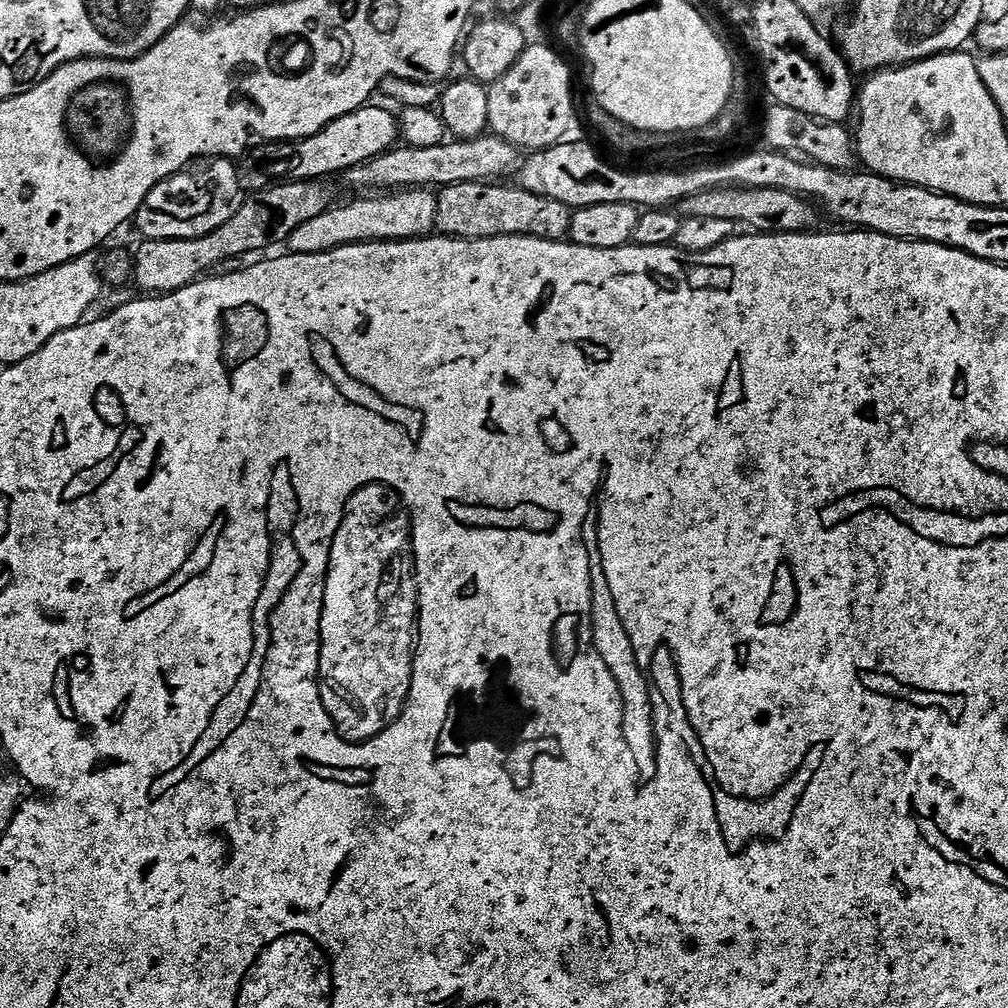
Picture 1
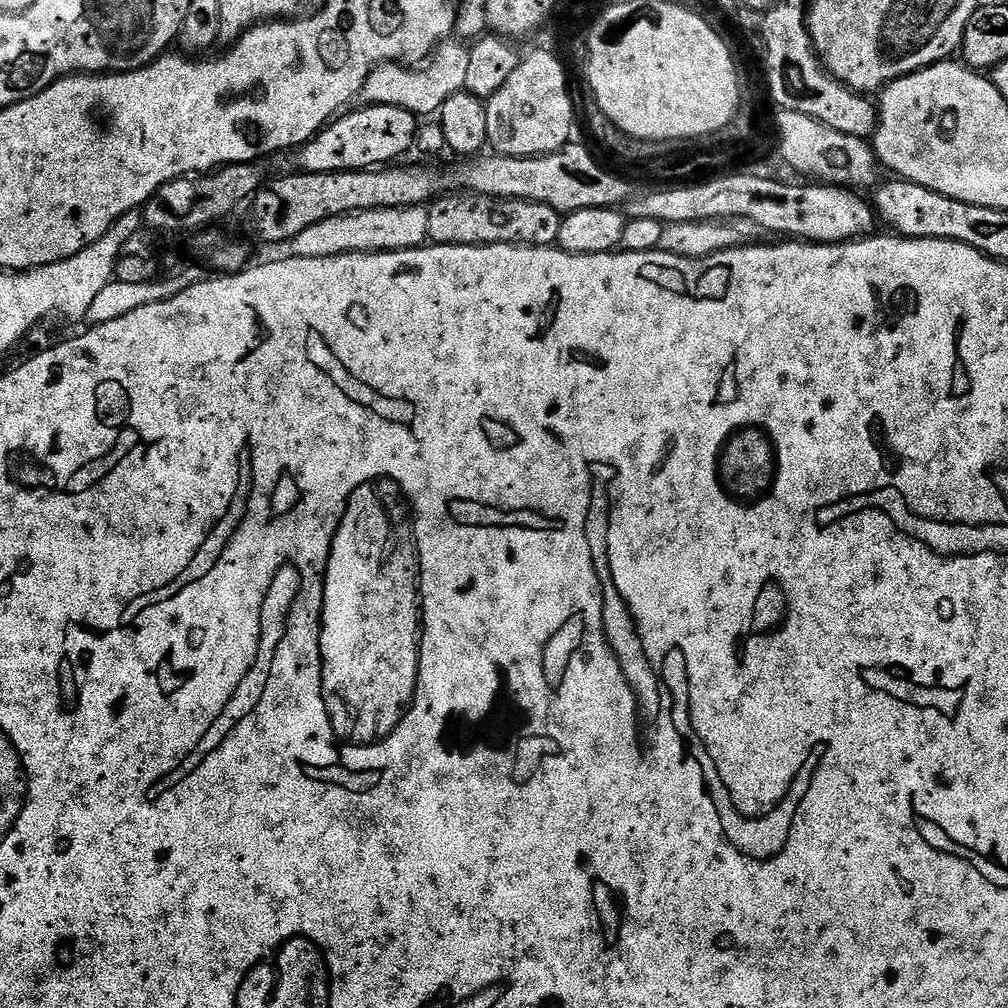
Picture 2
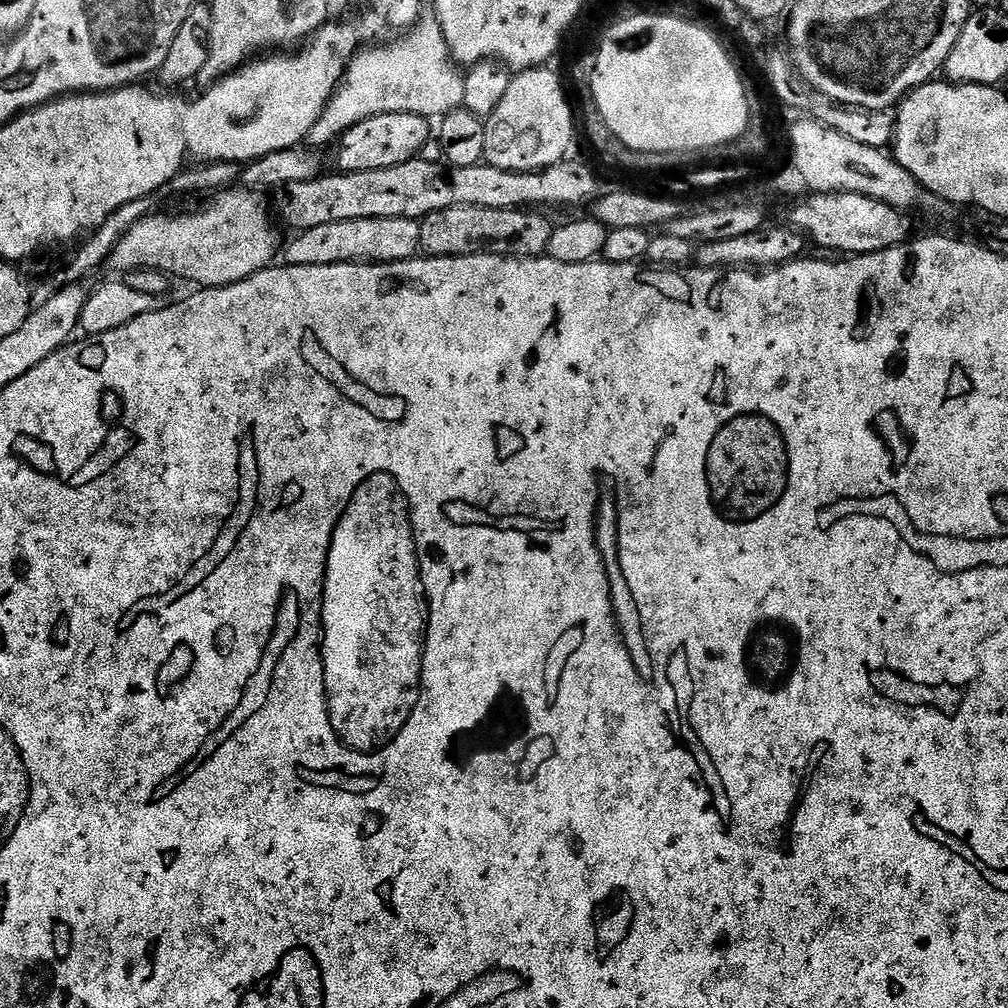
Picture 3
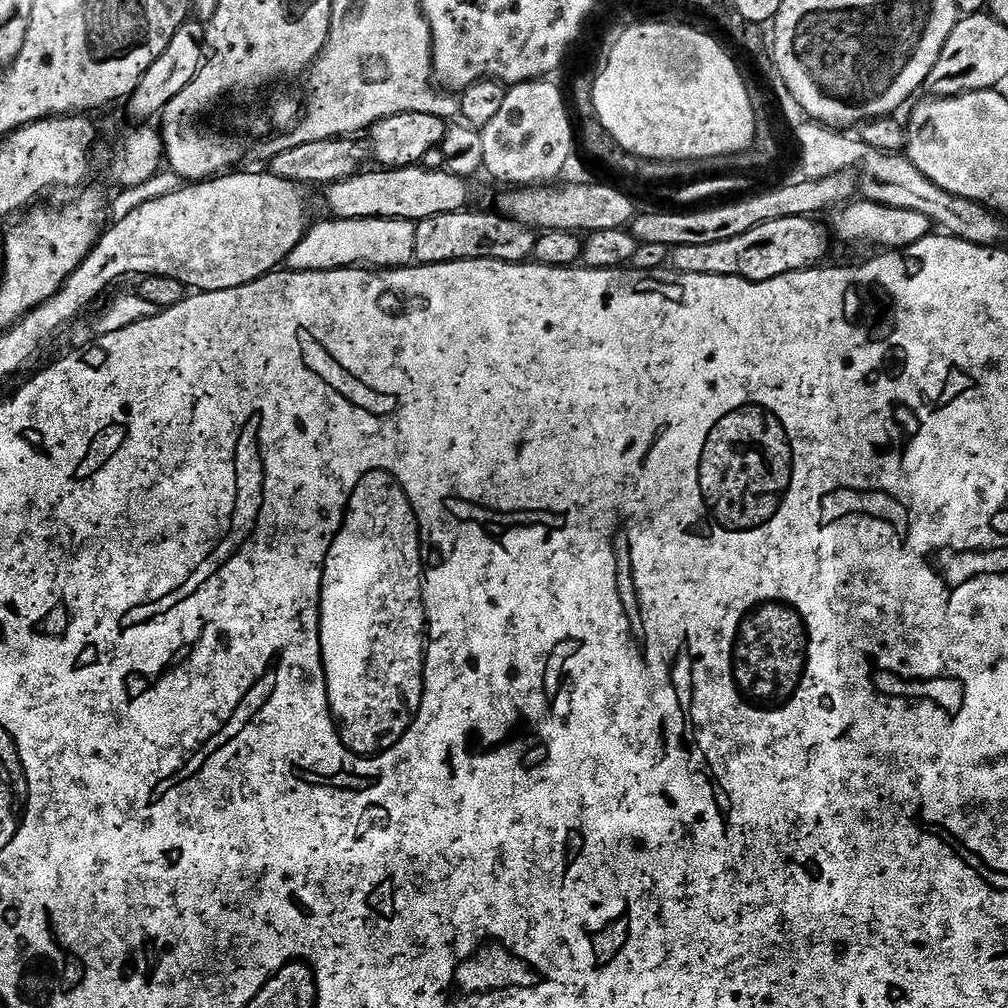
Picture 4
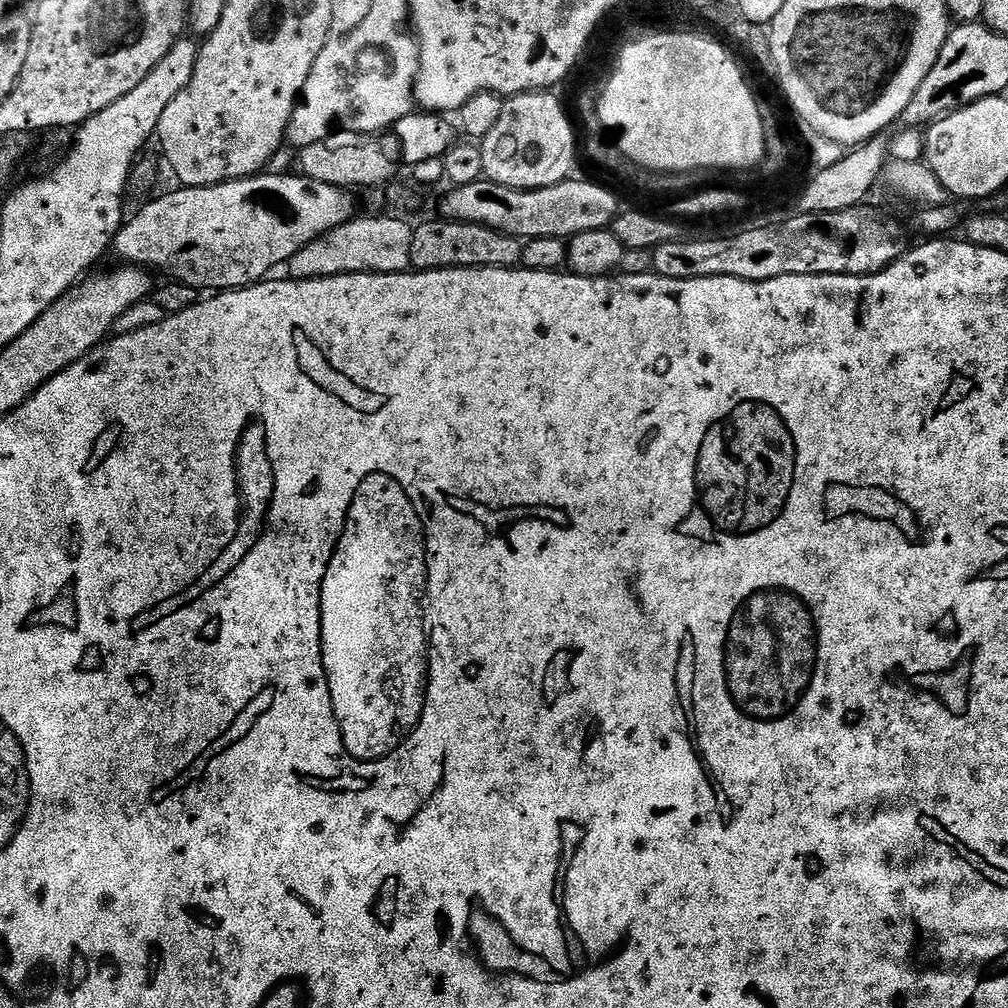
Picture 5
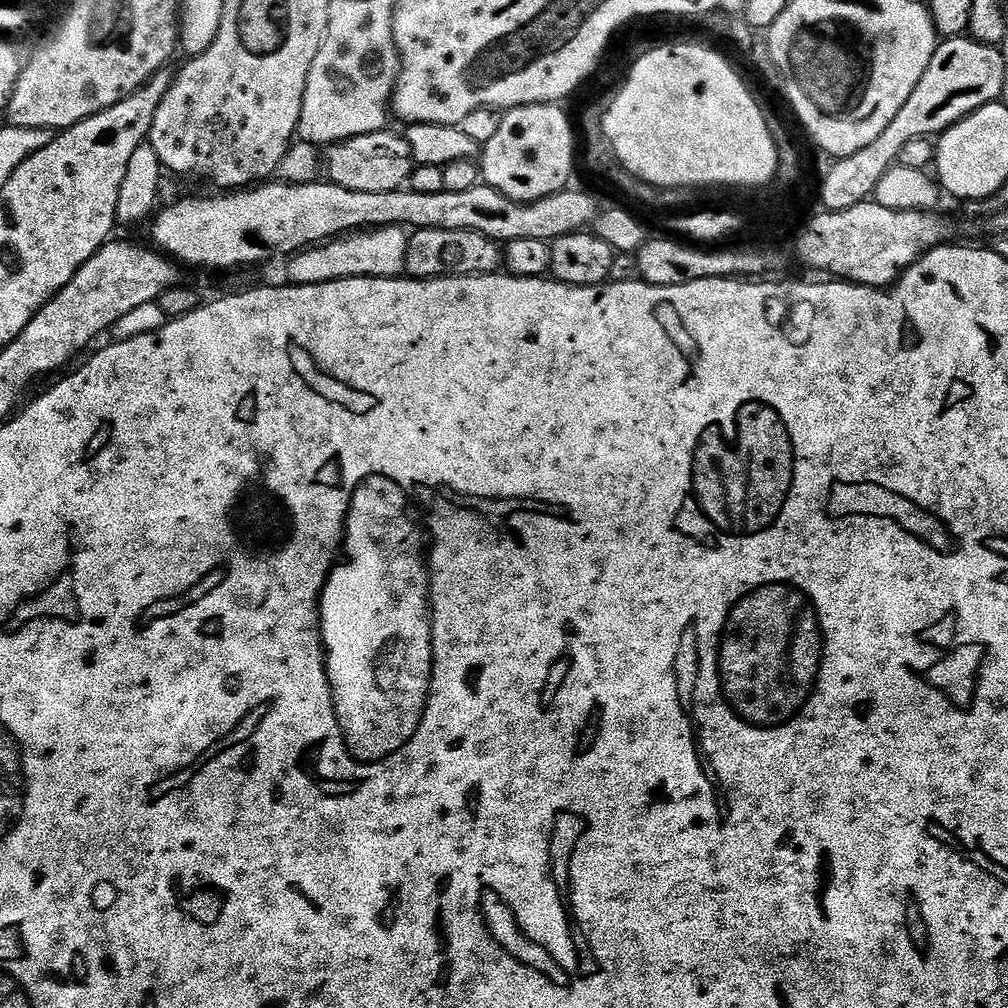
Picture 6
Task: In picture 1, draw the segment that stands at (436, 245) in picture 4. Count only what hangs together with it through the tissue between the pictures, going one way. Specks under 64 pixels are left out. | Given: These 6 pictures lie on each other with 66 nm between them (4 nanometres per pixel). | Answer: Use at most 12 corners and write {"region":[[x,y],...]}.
{"region":[[508,182],[436,192],[456,240],[568,240],[573,209]]}

